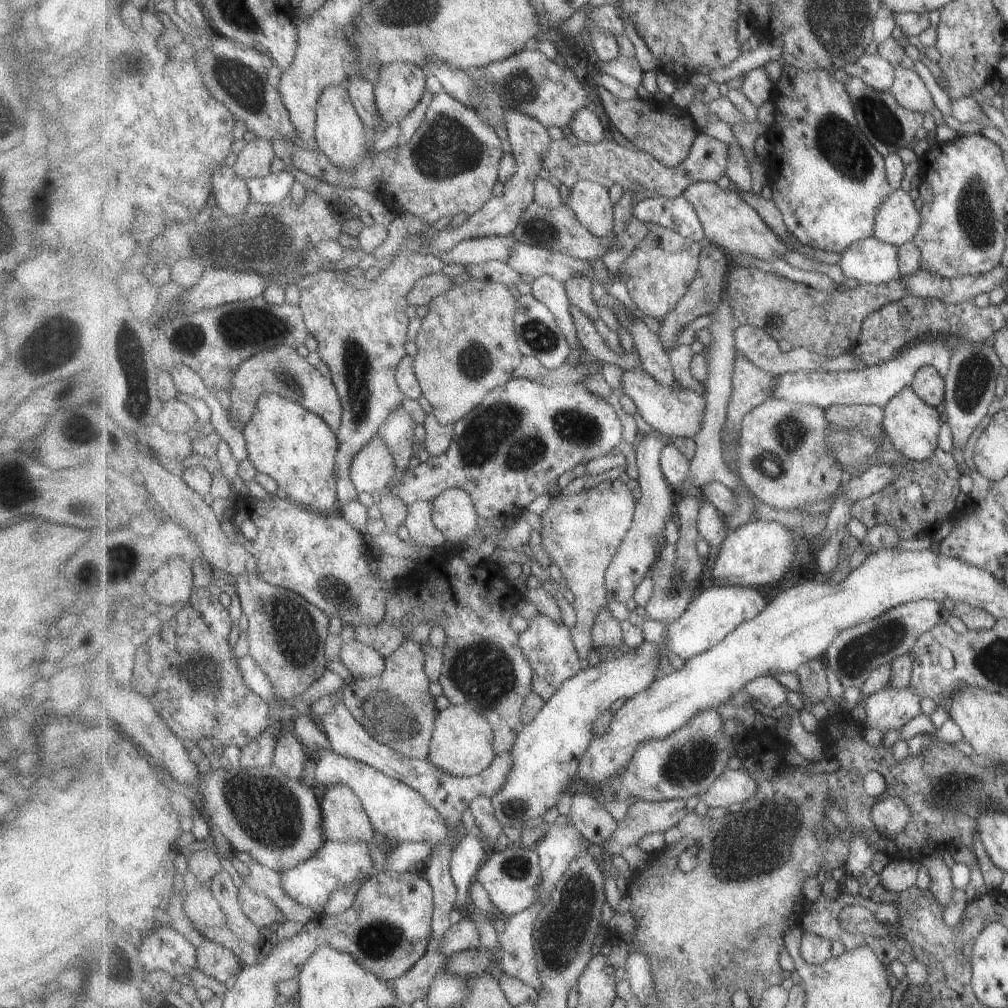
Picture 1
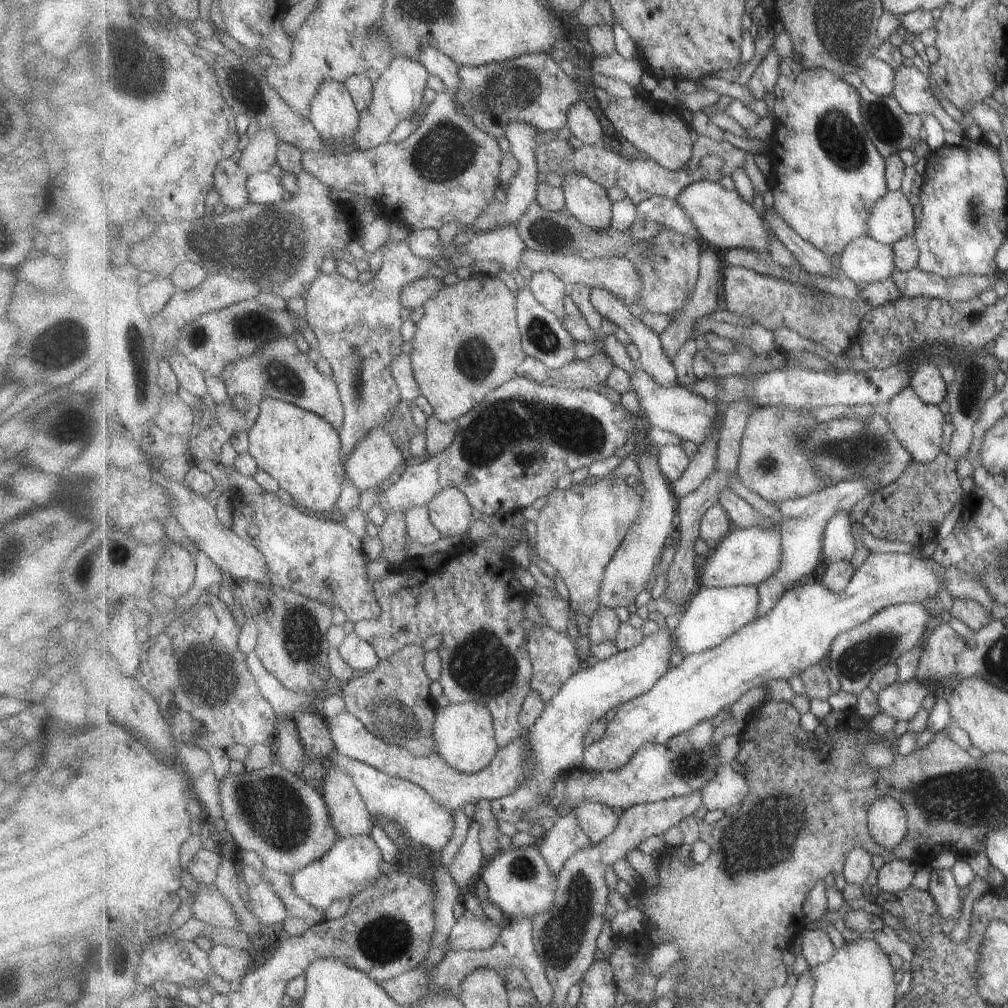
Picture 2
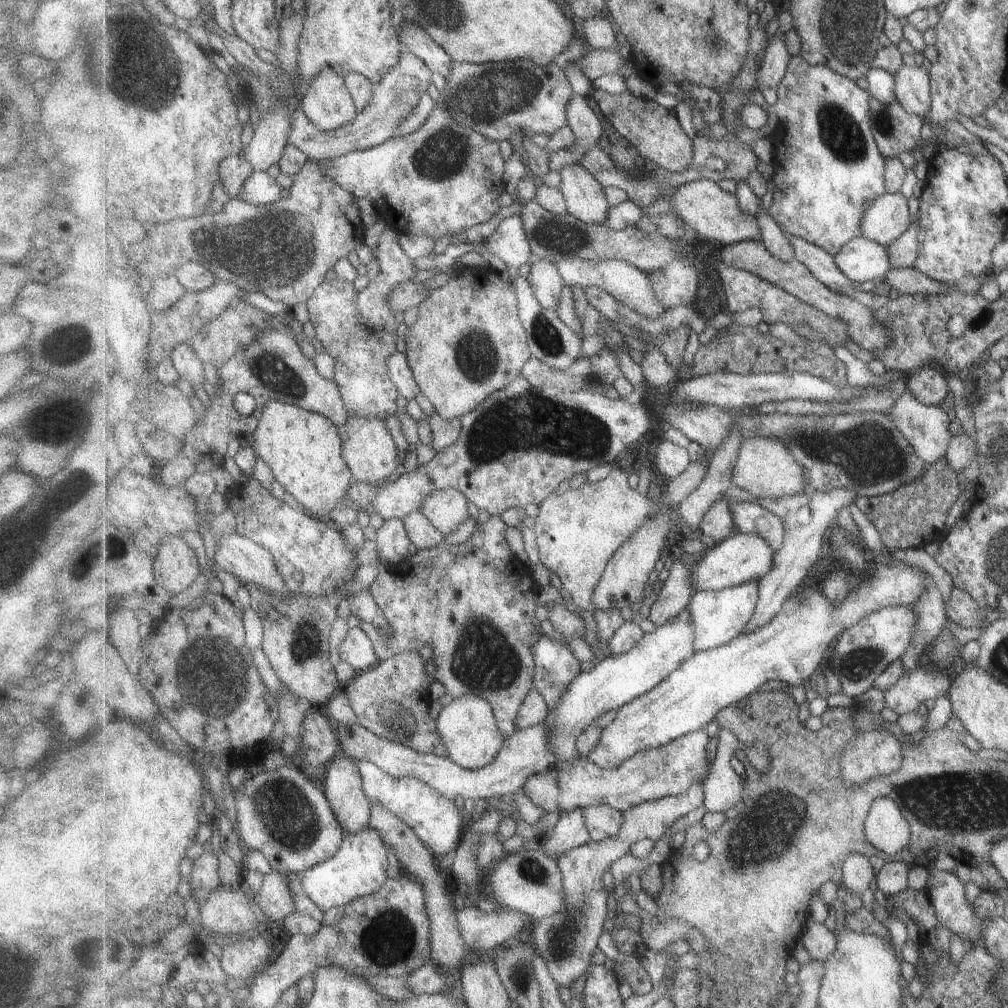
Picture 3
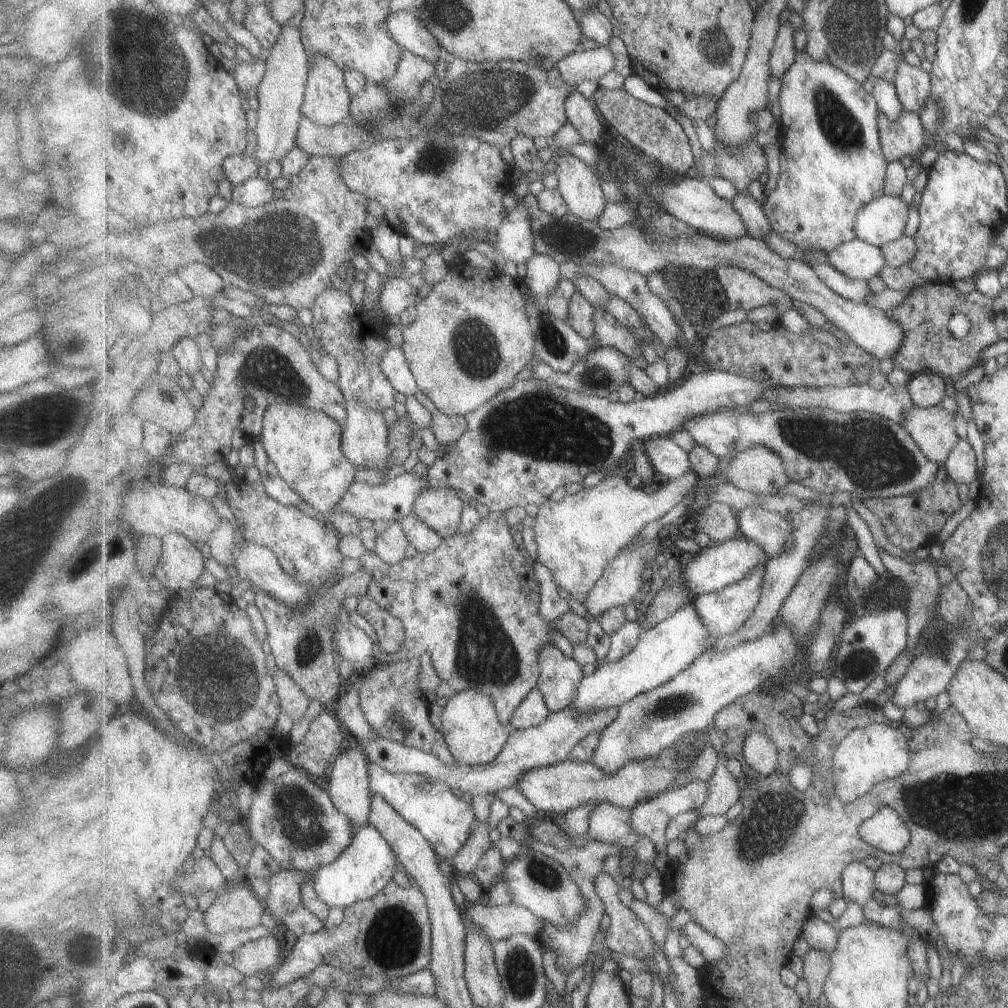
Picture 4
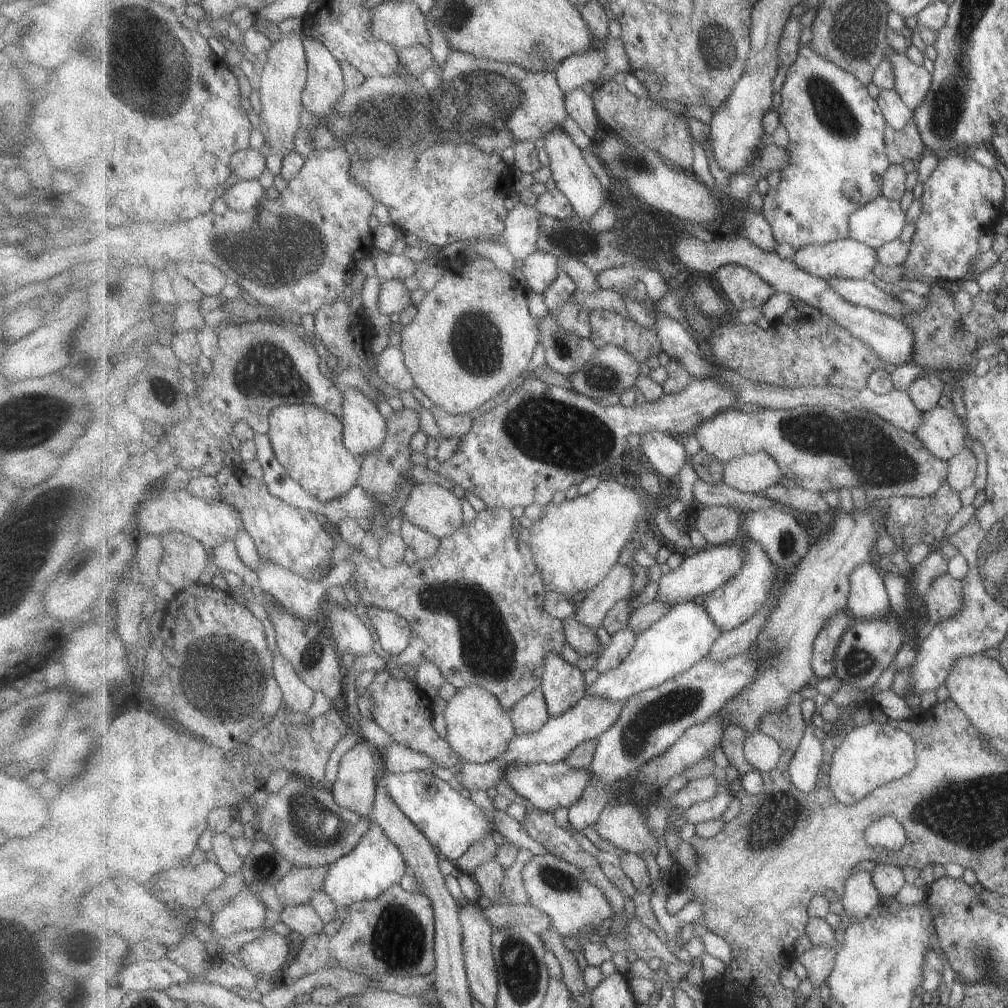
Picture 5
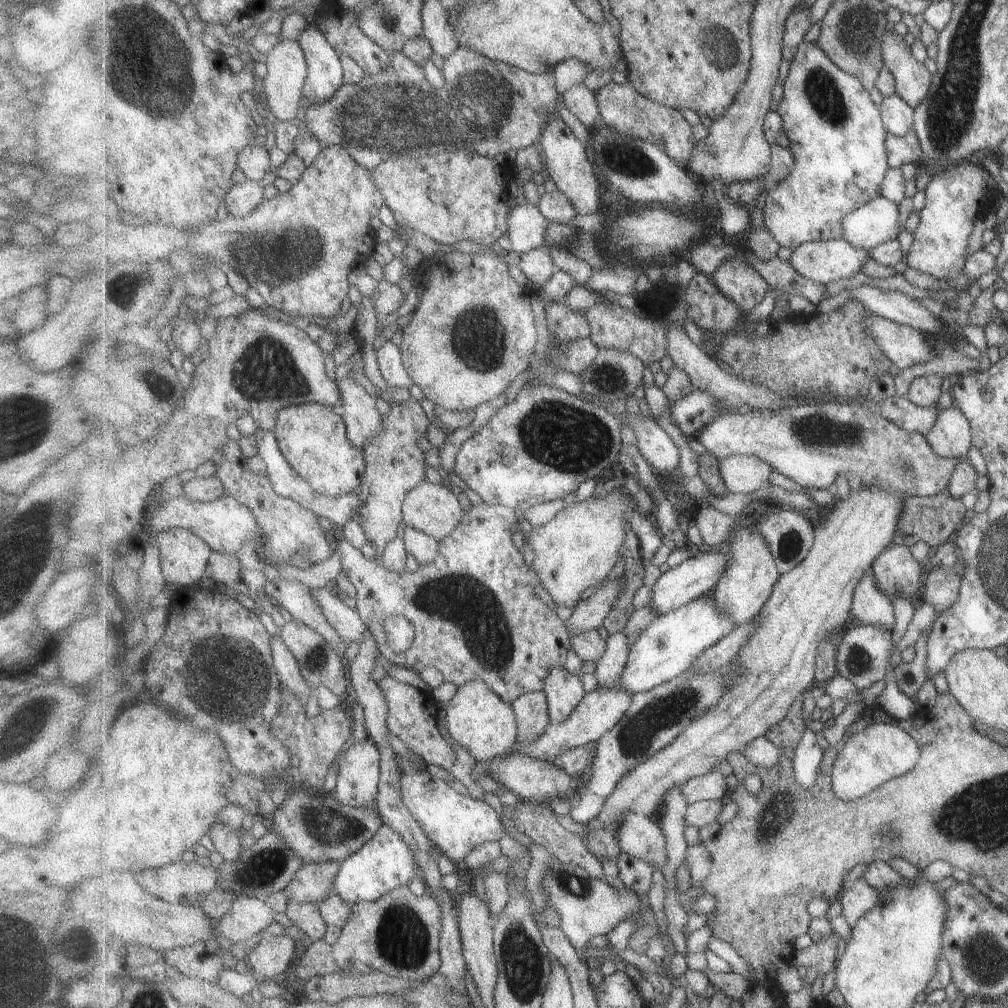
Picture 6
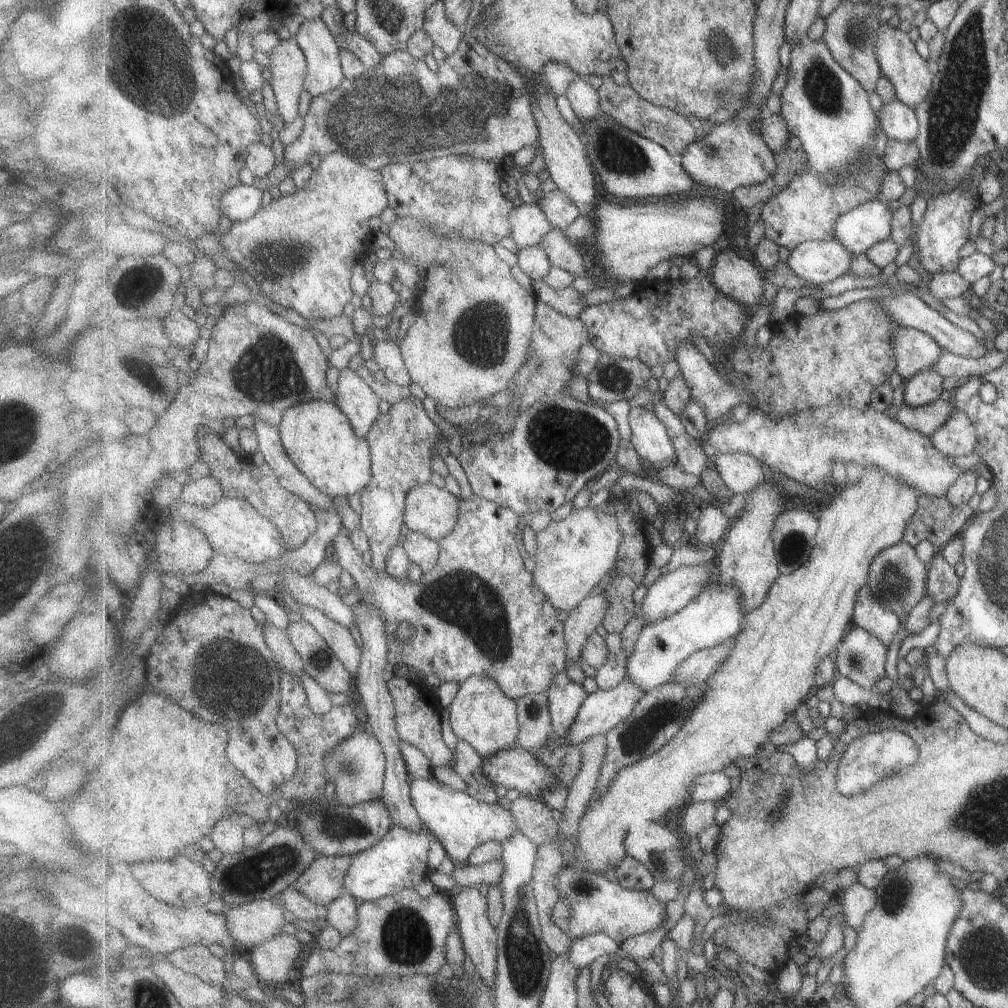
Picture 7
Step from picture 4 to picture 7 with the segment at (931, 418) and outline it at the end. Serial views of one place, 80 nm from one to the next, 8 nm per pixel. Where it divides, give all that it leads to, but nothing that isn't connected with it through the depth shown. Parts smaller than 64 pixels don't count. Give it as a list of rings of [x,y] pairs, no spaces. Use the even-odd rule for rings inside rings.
[[[954,408],[949,419],[930,439],[942,453],[952,457],[971,455],[978,445],[976,425],[965,411]]]

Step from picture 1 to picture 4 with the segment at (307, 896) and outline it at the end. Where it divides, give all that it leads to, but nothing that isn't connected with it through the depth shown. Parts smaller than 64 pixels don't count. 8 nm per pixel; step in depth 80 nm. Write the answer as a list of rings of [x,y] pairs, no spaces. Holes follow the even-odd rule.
[[[371,824],[363,825],[347,851],[328,865],[320,866],[313,872],[314,889],[318,892],[318,897],[325,901],[330,908],[345,908],[355,904],[357,901],[372,899],[380,894],[389,883],[397,870],[402,869],[398,856],[389,844],[388,840]]]

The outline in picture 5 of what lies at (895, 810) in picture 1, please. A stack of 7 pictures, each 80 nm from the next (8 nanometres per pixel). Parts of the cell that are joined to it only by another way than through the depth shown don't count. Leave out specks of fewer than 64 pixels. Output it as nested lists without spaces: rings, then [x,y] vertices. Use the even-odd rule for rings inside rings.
[[[884,816],[865,829],[870,845],[881,845],[889,850],[900,849],[907,840],[906,830],[894,816]]]

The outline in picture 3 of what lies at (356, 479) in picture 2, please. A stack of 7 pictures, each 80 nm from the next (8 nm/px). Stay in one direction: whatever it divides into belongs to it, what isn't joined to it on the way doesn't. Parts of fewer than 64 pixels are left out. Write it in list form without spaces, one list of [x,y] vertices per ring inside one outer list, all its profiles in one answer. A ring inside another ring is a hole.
[[[351,415],[343,427],[346,430],[346,437],[343,440],[344,459],[352,469],[352,484],[358,482],[376,484],[395,477],[400,452],[383,419]]]

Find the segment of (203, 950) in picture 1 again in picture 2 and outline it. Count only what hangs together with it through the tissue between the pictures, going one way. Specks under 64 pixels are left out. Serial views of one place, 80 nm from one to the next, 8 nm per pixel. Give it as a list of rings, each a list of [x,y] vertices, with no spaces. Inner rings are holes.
[[[217,944],[209,951],[209,956],[216,974],[229,983],[240,982],[253,968],[255,960],[254,954],[248,950]]]

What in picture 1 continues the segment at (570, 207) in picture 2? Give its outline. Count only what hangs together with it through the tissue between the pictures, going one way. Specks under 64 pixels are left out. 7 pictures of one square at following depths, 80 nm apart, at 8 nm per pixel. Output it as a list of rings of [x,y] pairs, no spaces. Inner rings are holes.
[[[581,179],[571,187],[566,203],[573,209],[579,222],[595,236],[613,234],[615,203],[610,189],[604,184]]]

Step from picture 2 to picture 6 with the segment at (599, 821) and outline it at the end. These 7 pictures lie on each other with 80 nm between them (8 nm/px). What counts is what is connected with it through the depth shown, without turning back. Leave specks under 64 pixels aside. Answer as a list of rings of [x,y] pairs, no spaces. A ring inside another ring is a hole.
[[[628,813],[618,839],[625,853],[646,860],[652,868],[663,874],[668,863],[667,839],[656,819],[644,814]]]

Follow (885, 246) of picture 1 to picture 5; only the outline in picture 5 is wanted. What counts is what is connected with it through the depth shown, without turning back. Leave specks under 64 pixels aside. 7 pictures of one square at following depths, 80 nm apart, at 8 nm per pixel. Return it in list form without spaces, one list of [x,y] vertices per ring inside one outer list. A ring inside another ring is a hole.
[[[850,236],[840,241],[797,249],[793,260],[799,265],[799,268],[824,279],[833,277],[846,279],[871,278],[873,268],[879,263],[876,248],[871,248],[868,244],[856,241]]]

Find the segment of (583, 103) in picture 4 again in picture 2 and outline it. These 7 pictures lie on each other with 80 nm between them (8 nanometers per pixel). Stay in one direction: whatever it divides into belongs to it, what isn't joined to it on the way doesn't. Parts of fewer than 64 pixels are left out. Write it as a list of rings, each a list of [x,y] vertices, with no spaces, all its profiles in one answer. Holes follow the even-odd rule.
[[[583,100],[577,101],[568,112],[568,125],[574,132],[577,144],[597,145],[605,143],[603,126],[597,114]]]

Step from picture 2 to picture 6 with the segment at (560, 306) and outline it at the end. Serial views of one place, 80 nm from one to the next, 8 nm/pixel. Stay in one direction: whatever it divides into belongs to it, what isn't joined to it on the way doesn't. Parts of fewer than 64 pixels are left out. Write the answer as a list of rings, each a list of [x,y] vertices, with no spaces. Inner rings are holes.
[[[545,246],[520,255],[519,268],[529,280],[528,285],[537,292],[556,271],[553,257]]]

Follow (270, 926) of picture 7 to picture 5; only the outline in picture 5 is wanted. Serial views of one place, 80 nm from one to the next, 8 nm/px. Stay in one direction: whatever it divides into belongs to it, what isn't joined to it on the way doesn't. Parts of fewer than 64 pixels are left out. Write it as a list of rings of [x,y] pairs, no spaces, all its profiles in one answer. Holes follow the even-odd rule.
[[[249,887],[228,900],[227,906],[212,915],[211,927],[220,938],[237,934],[241,930],[261,930],[267,920],[267,906]]]

